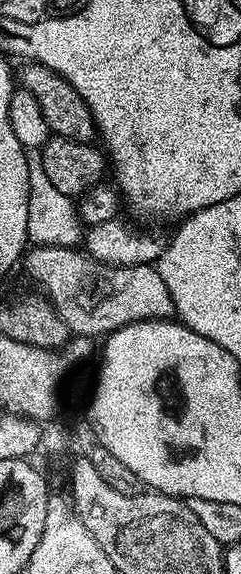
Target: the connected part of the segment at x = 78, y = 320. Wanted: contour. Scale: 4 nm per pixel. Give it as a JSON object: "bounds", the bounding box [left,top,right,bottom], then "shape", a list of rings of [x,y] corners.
{"bounds":[24,246,175,337],"shape":[[[31,246],[24,255],[24,267],[26,263],[26,271],[30,274],[30,279],[39,287],[41,294],[49,300],[54,307],[54,312],[60,317],[60,321],[64,321],[64,325],[75,336],[78,337],[105,337],[112,331],[118,331],[121,327],[127,327],[130,323],[139,323],[145,319],[170,319],[175,314],[174,302],[172,301],[172,293],[168,293],[168,285],[164,285],[164,277],[160,277],[157,266],[145,263],[144,265],[136,265],[135,267],[113,267],[107,263],[96,261],[92,256],[86,254],[83,250],[73,247],[35,247]]]}

